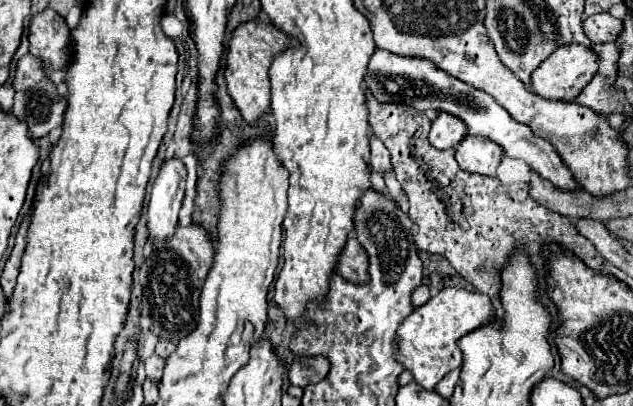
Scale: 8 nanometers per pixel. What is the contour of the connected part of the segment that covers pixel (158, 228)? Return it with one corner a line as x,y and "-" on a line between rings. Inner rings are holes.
181,158
163,160
159,174
153,182
149,212
147,212
147,230
153,240
165,240
177,228
177,214
185,196
187,170

